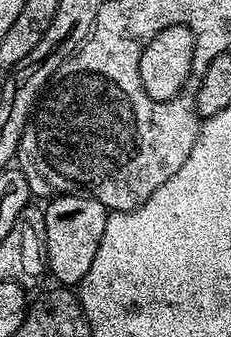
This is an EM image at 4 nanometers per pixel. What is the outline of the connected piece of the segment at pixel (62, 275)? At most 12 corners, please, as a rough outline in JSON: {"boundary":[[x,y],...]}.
{"boundary":[[82,192],[45,205],[47,267],[75,287],[105,235],[108,209]]}

